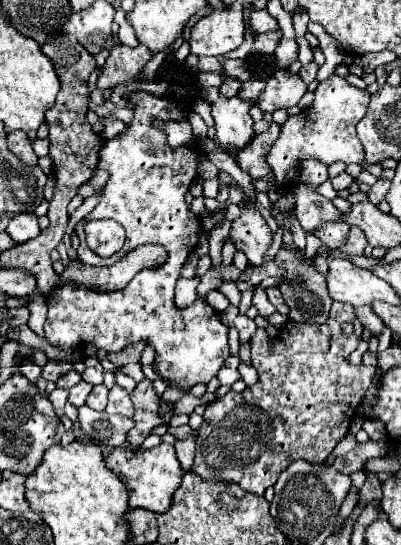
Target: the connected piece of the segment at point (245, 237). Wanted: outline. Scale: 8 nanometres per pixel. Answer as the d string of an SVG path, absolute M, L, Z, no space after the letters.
M239 204L239 208L241 208L241 216L231 222L229 240L235 244L237 250L241 250L247 256L249 262L261 264L265 252L271 246L273 234L265 218L257 210L243 204Z

